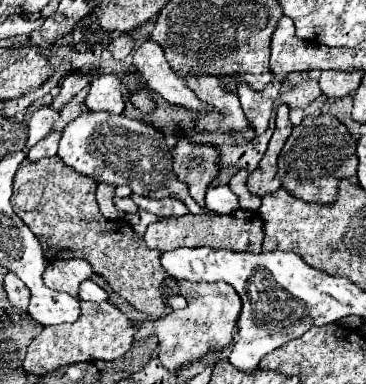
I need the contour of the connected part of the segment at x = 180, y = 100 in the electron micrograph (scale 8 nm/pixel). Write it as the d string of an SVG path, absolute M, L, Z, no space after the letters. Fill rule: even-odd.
M148 39L140 49L136 49L134 67L144 77L148 87L160 97L164 97L168 103L198 113L214 111L212 105L198 99L196 93L186 85L186 81L170 69L162 47L158 47L152 39Z

